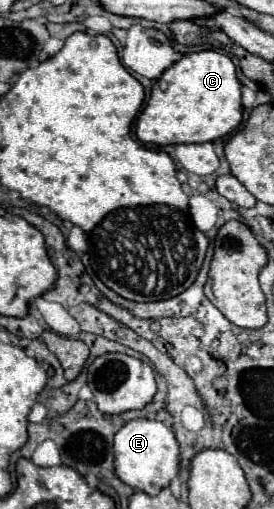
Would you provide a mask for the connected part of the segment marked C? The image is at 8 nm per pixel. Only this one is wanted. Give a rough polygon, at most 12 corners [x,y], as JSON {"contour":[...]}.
{"contour":[[184,55],[136,119],[144,143],[208,143],[242,121],[228,55]]}

